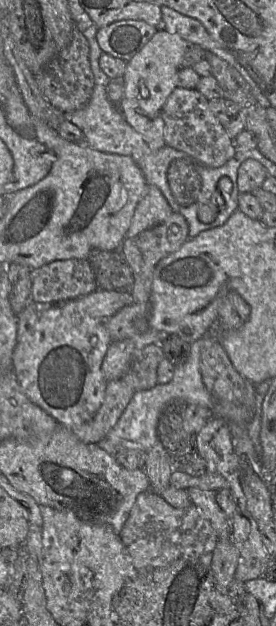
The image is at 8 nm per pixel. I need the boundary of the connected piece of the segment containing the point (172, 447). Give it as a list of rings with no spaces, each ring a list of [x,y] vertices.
[[[181,400],[168,402],[161,410],[157,422],[157,440],[168,454],[173,470],[181,470],[191,475],[206,472],[208,464],[195,450],[194,434],[183,428],[183,412],[187,404]]]

